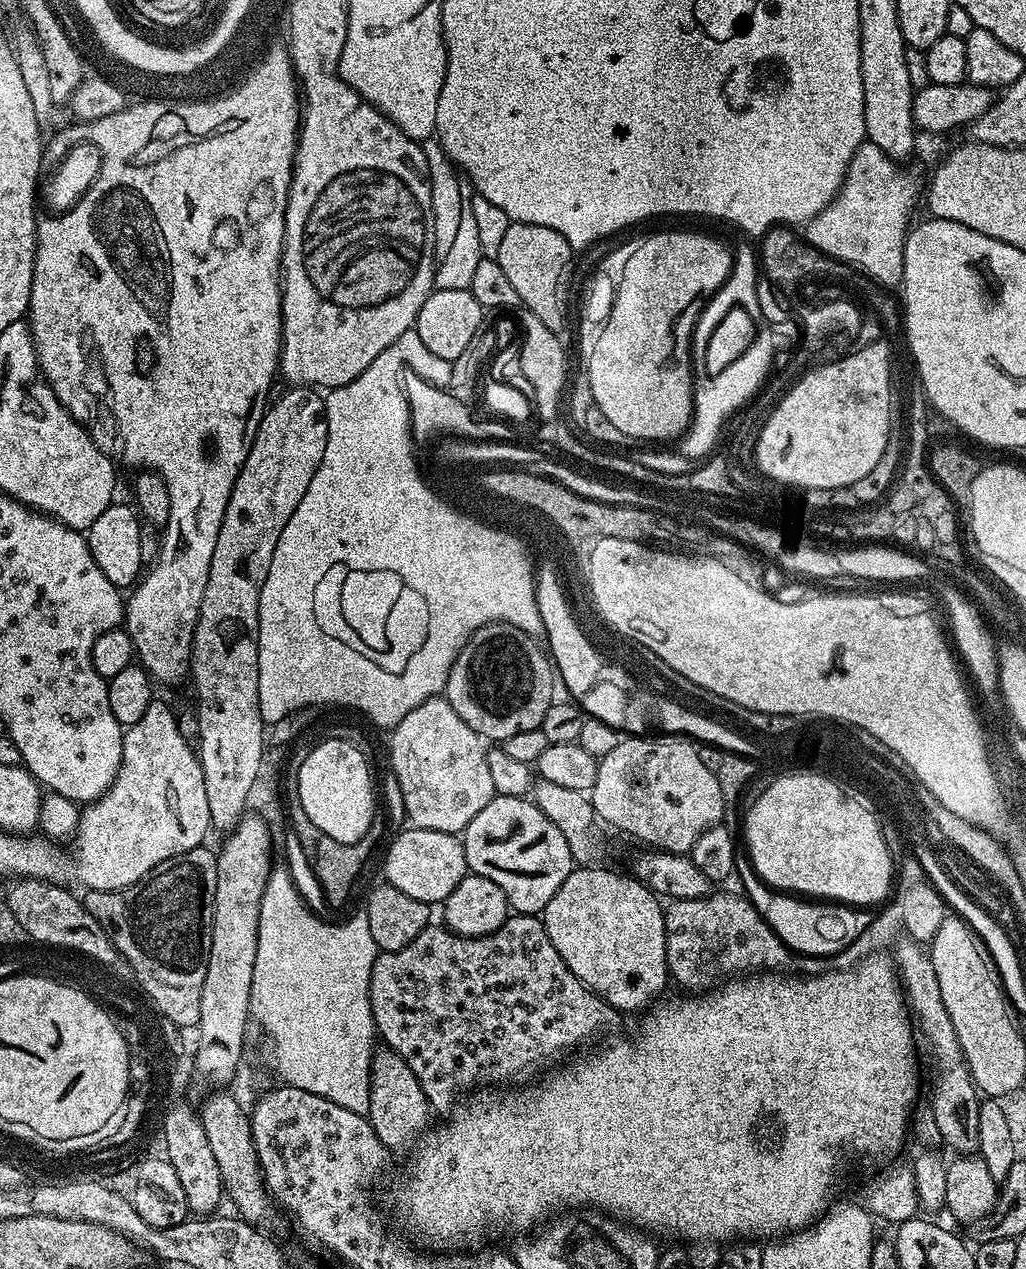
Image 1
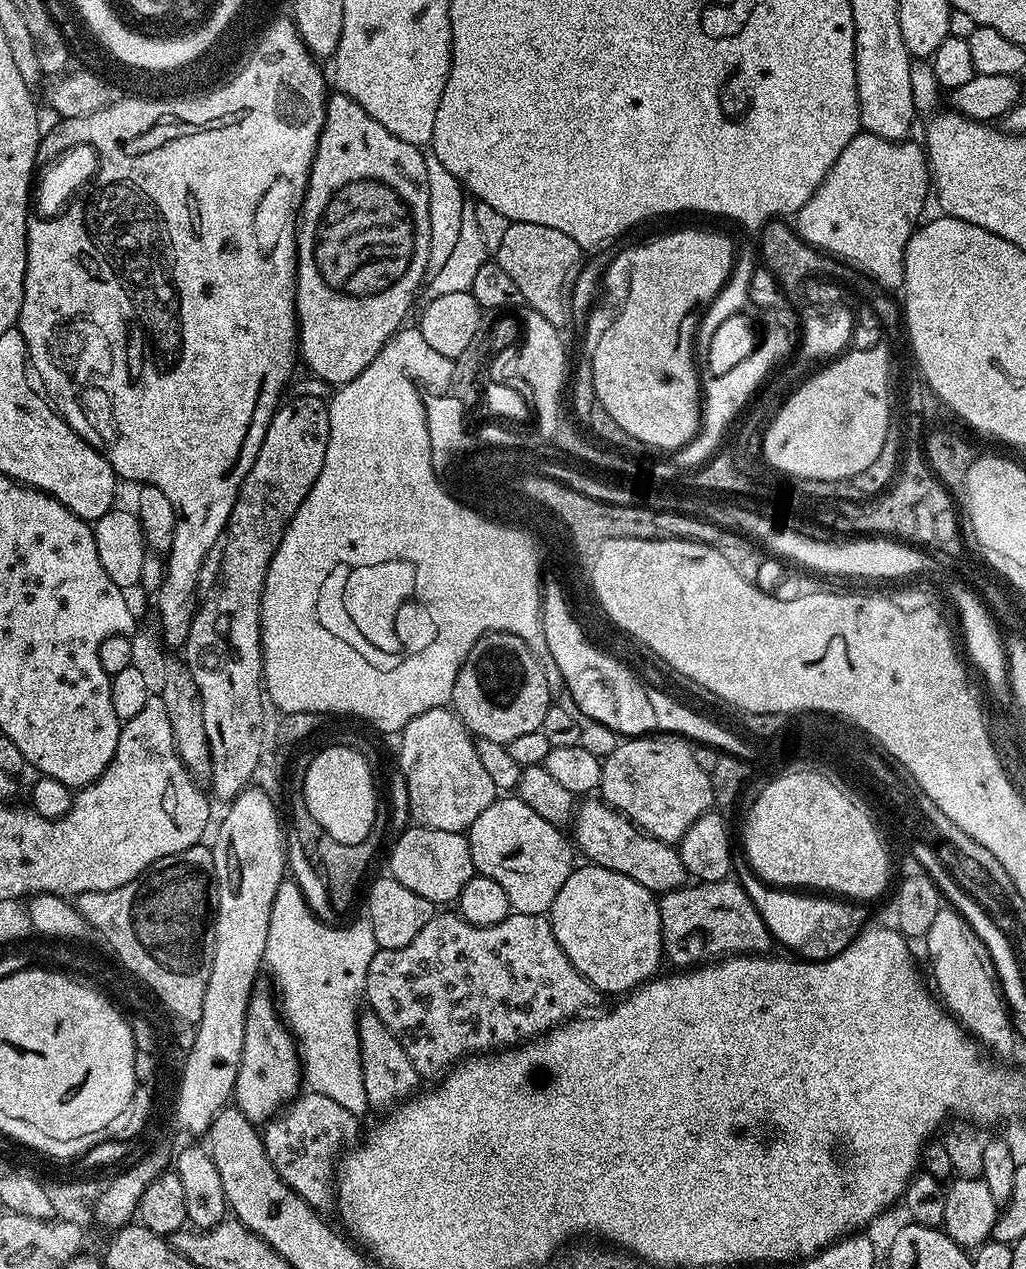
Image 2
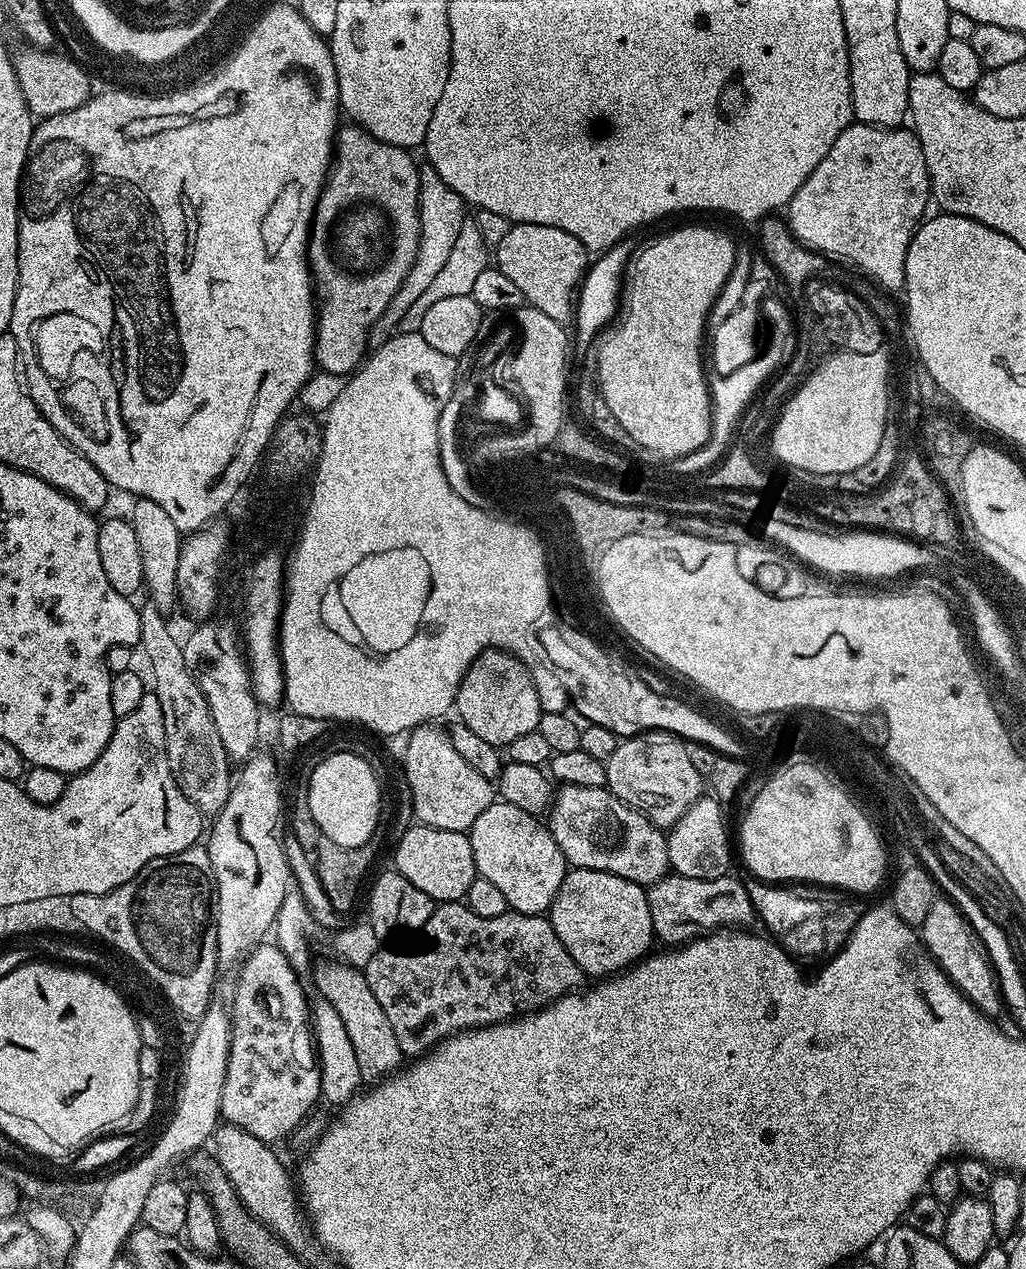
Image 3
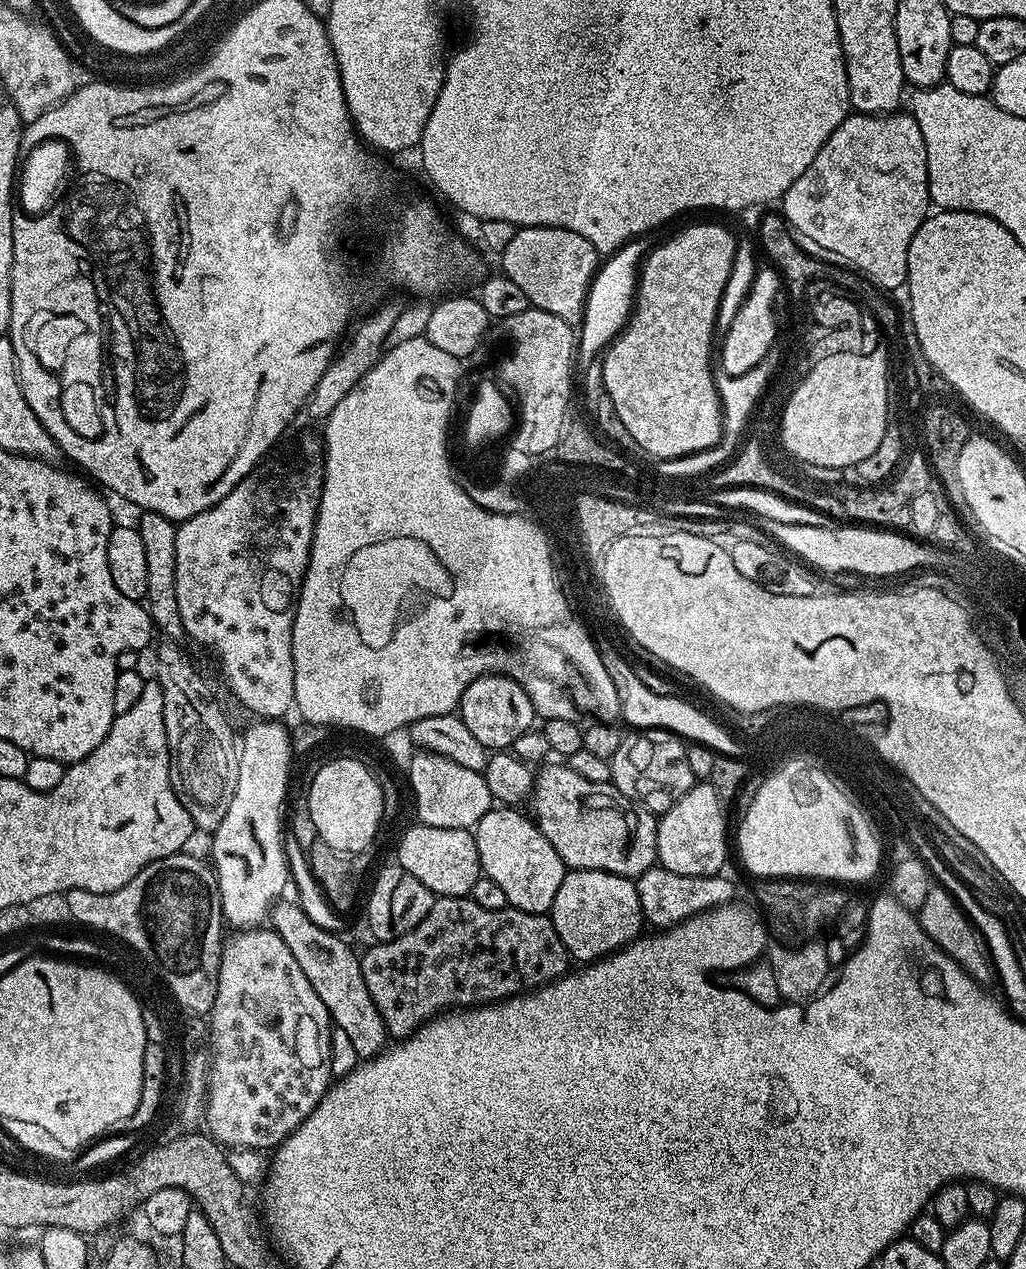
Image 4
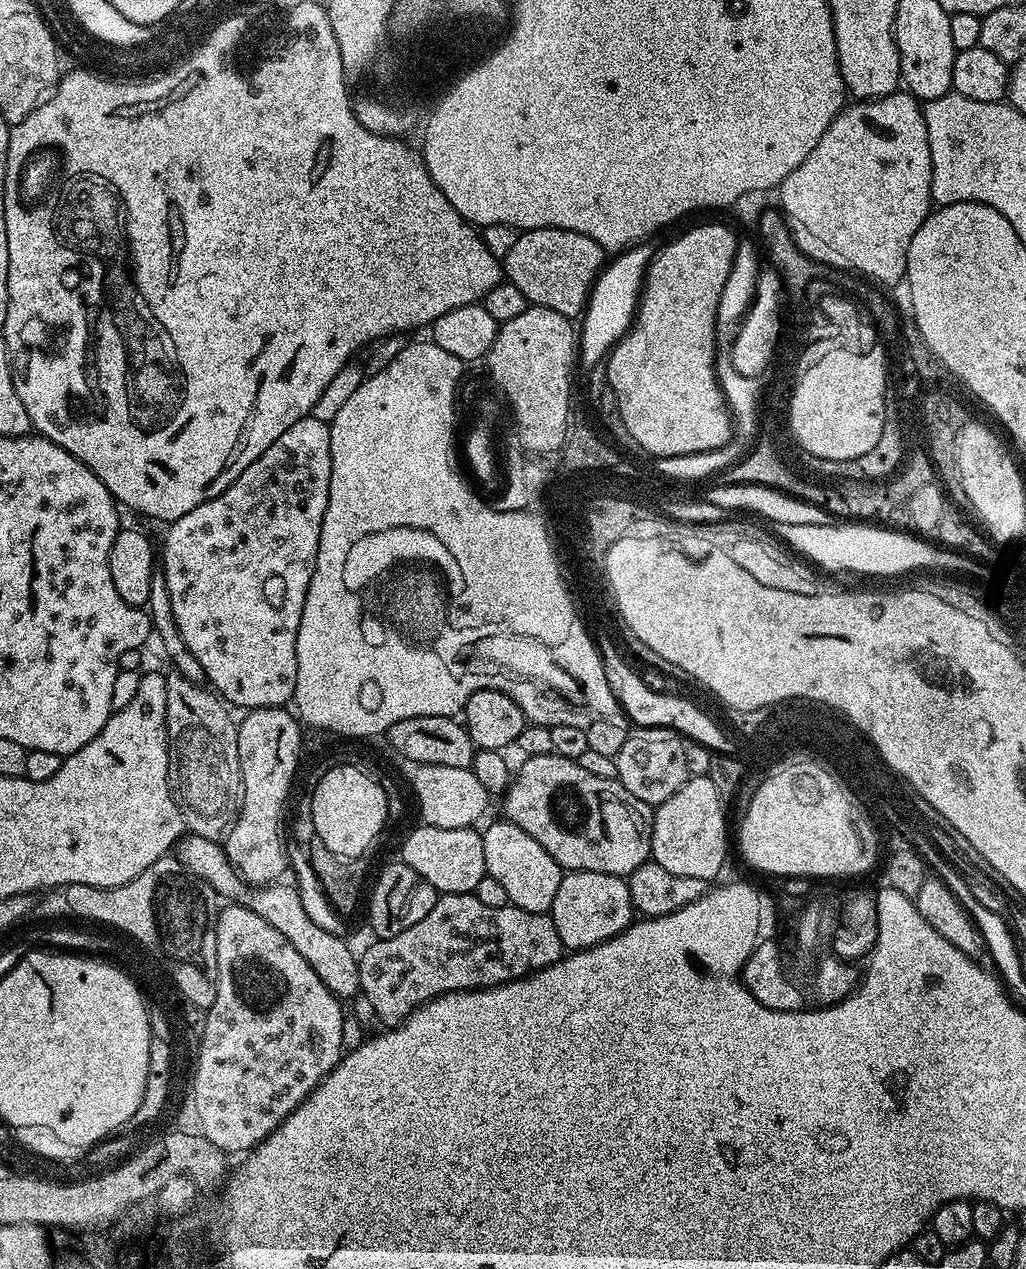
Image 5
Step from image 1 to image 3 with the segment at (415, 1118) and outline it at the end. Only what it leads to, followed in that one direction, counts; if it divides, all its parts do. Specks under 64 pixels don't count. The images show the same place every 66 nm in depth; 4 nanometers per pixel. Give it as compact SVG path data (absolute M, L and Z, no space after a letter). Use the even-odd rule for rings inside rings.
M324 960L317 966L316 988L320 991L323 1003L338 1010L338 1018L342 1018L342 1026L346 1026L346 1034L354 1046L354 1059L358 1061L361 1081L371 1086L391 1076L405 1063L406 1057L398 1046L398 1038L394 1035L378 998L374 998L374 990L370 990L363 971L347 962L336 960Z

